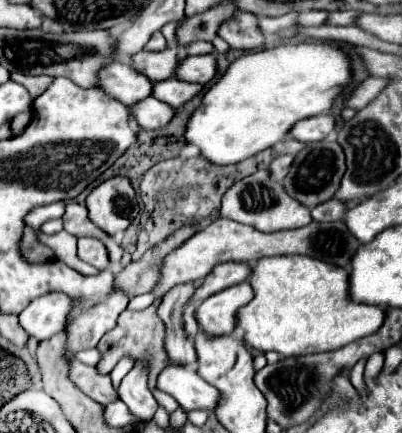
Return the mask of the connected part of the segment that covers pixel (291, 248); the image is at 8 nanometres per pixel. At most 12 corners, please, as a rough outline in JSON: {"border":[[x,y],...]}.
{"border":[[217,219],[161,263],[147,309],[219,263],[311,255],[337,267],[359,243],[343,221],[263,233]]}

